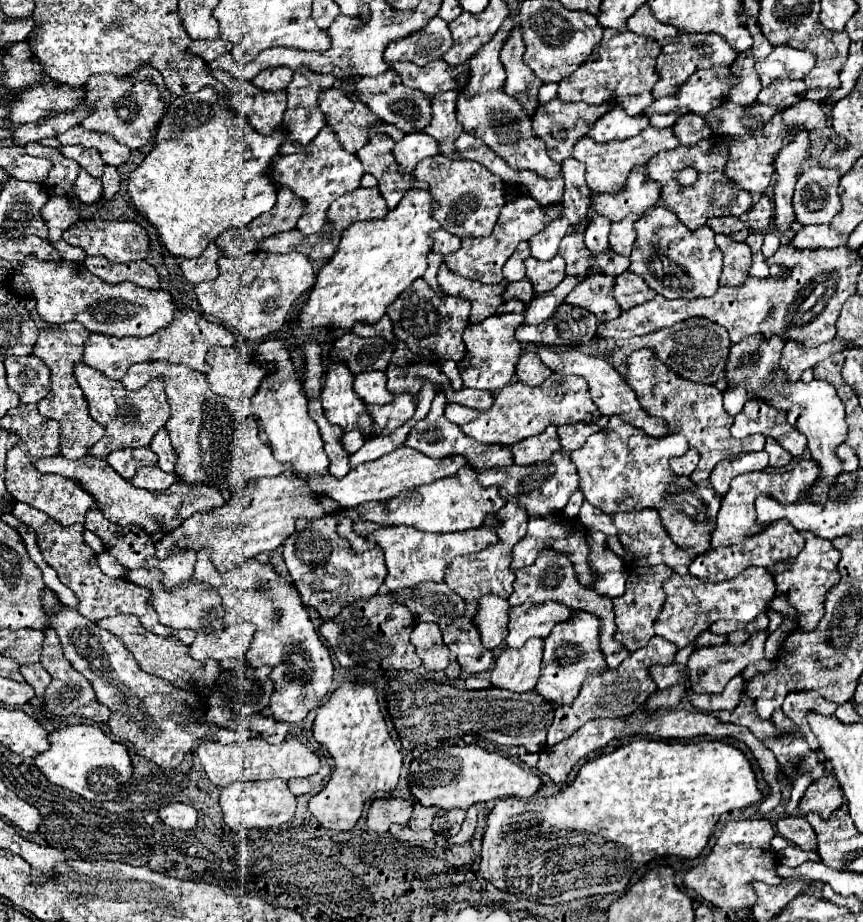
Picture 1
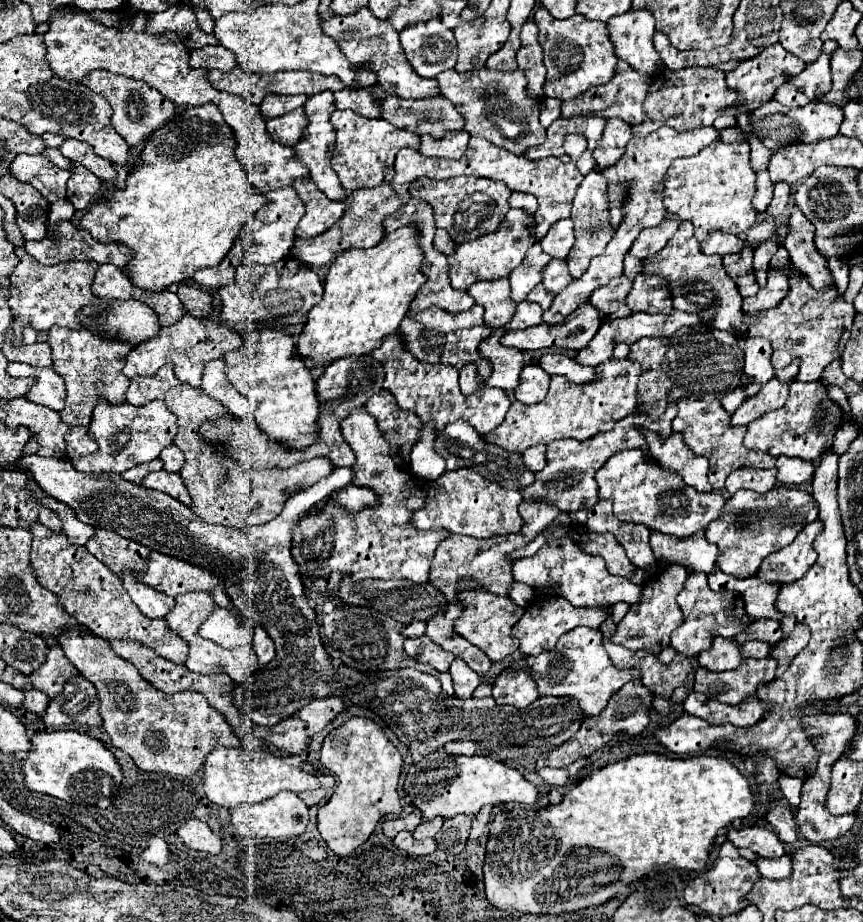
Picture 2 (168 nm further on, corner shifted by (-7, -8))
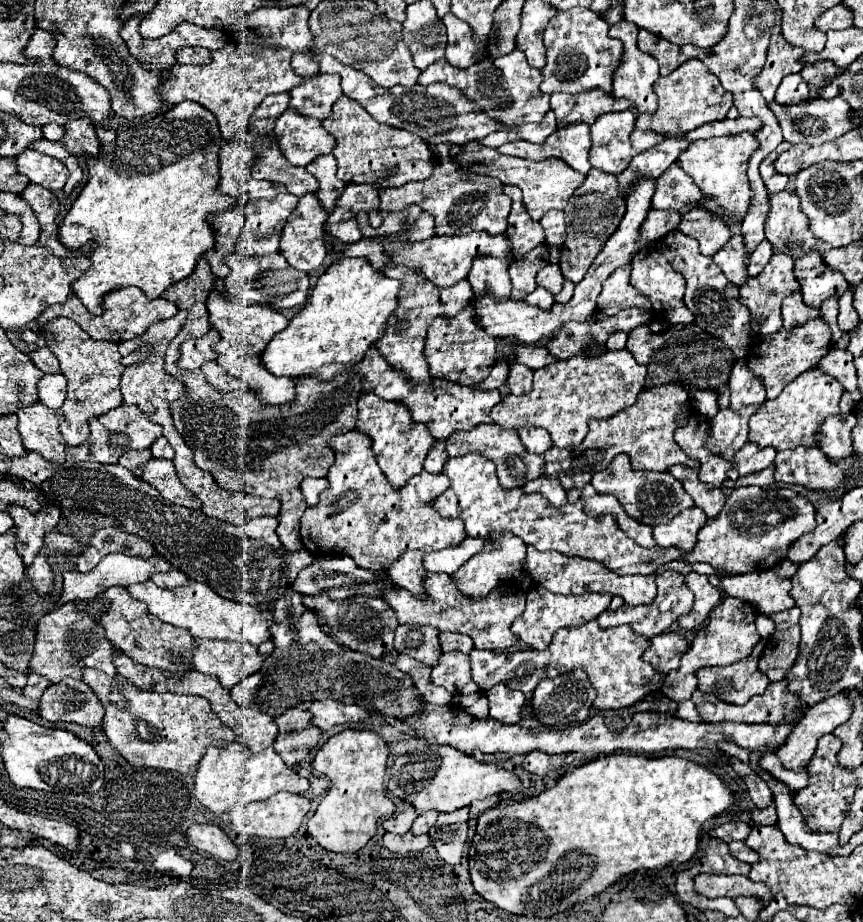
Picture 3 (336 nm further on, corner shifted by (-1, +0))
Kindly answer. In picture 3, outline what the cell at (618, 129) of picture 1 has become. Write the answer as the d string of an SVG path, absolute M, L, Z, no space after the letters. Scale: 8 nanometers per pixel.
M630 110L608 112L598 116L590 126L592 148L588 160L594 168L618 174L622 172L630 158L634 156L630 146L630 132L634 130L634 114Z

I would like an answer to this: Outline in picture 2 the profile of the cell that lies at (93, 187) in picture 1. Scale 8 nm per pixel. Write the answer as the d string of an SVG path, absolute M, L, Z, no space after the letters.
M72 164L72 176L68 180L68 192L66 192L66 200L76 208L76 210L84 210L88 206L92 206L92 202L98 198L102 188L102 182L98 176L94 176L90 170L86 170L84 166Z

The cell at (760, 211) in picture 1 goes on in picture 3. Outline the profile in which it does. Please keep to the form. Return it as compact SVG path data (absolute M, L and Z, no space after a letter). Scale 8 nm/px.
M782 142L776 152L772 152L768 158L764 158L764 160L760 162L760 176L762 176L762 180L764 180L764 184L766 184L766 188L768 188L770 194L772 194L772 192L782 192L782 190L786 190L786 186L788 186L788 176L778 174L778 172L772 168L772 162L774 162L774 158L776 158L780 152L788 150L790 146L792 146L792 144Z

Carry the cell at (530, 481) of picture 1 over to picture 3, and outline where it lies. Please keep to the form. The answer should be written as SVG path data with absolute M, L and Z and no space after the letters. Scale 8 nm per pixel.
M666 384L658 388L642 390L636 404L620 410L608 420L592 420L588 436L578 446L556 448L544 452L544 474L556 476L566 492L584 490L590 484L594 472L606 468L616 454L628 454L632 458L634 470L658 470L664 472L672 464L698 466L696 460L688 458L674 440L674 430L686 424L690 414L690 396L680 384Z

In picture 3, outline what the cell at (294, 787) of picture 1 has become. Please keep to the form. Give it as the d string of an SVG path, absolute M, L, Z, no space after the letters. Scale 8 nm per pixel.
M301 768L298 774L302 777L307 777L310 780L310 787L304 793L308 799L313 799L317 796L323 795L329 787L329 783L326 779L313 775L311 772L307 771L305 768Z

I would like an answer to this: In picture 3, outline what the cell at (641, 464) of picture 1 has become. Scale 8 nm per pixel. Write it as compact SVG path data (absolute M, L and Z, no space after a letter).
M626 454L614 456L606 470L596 472L592 476L592 486L596 488L596 492L614 494L618 498L618 502L622 504L622 508L628 512L628 516L632 516L632 518L636 518L636 520L640 520L642 524L648 524L648 526L668 524L682 510L688 510L688 508L696 506L692 496L688 496L688 492L684 492L682 484L670 472L634 470L630 466L630 458Z

